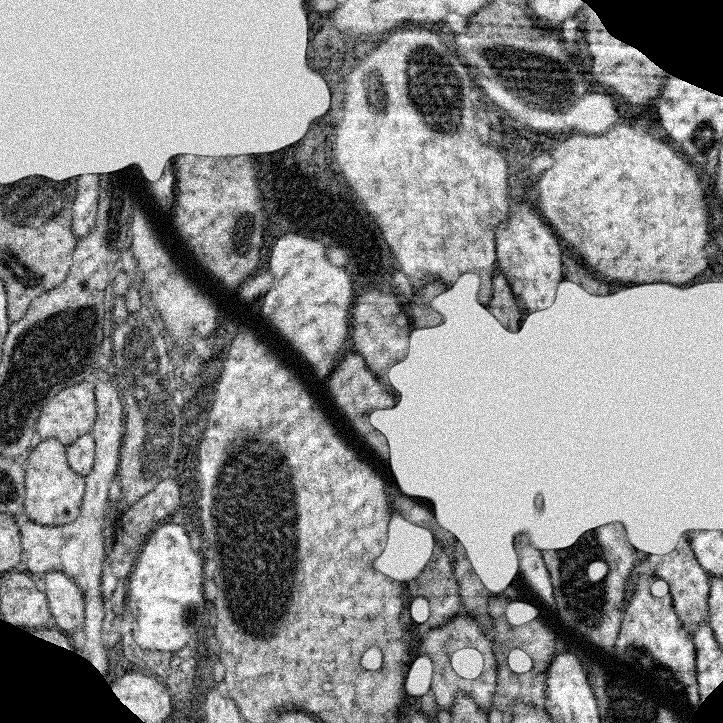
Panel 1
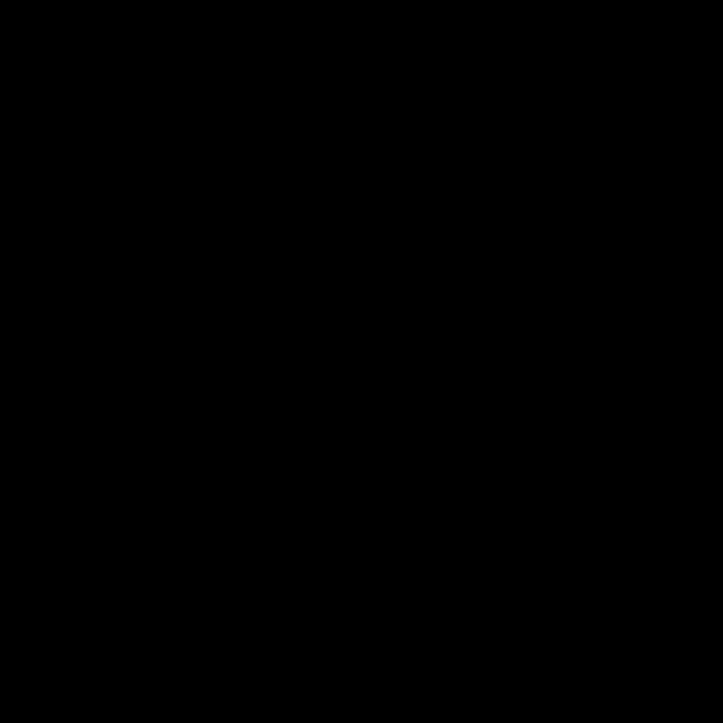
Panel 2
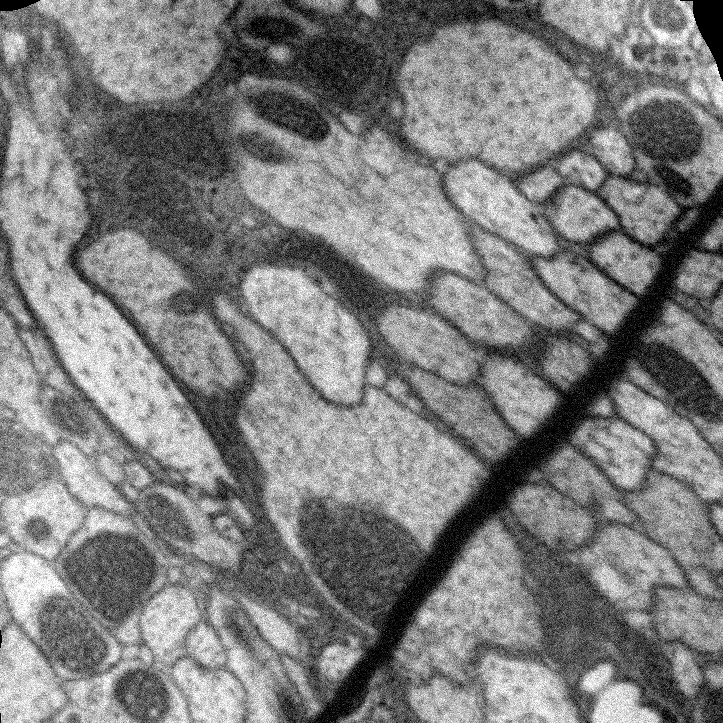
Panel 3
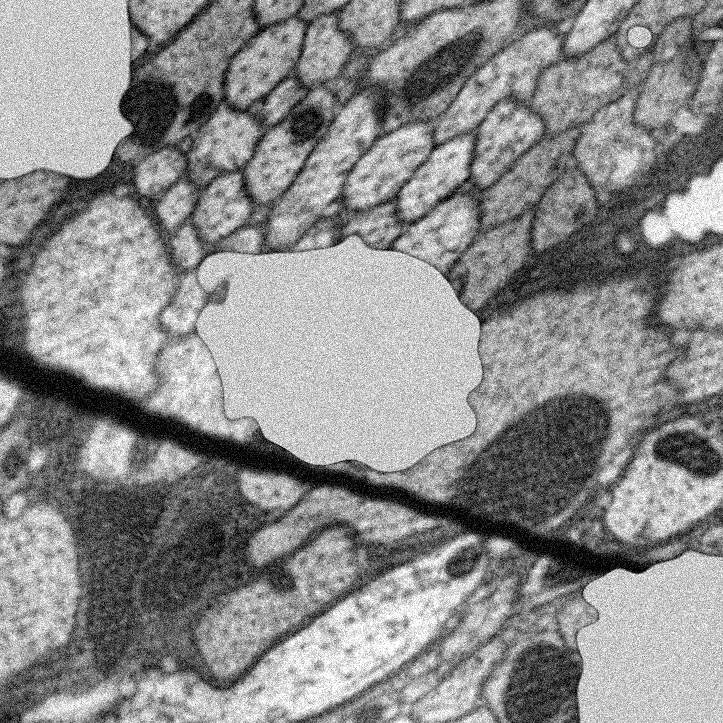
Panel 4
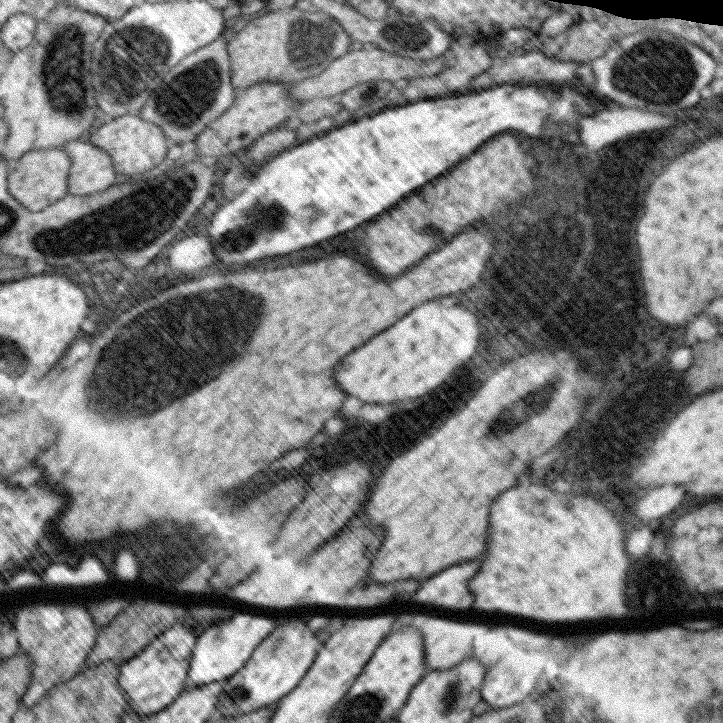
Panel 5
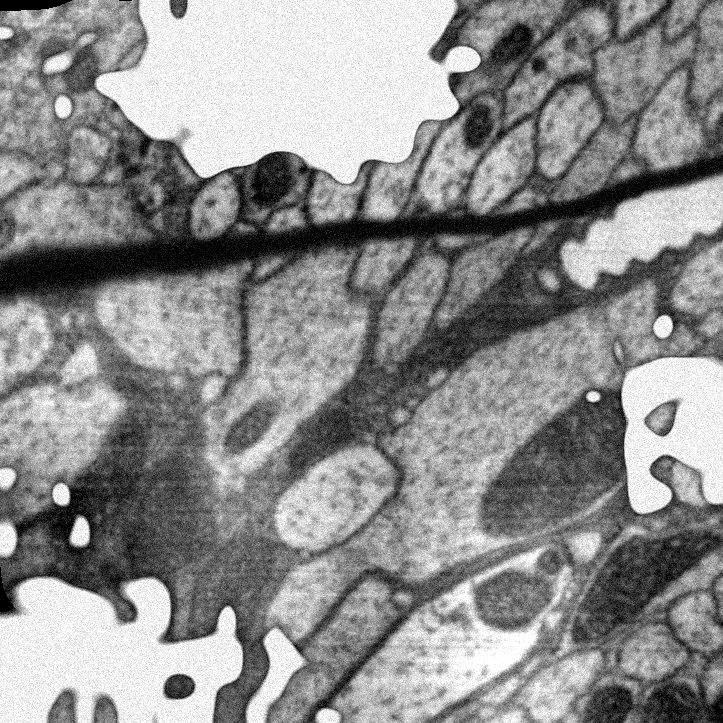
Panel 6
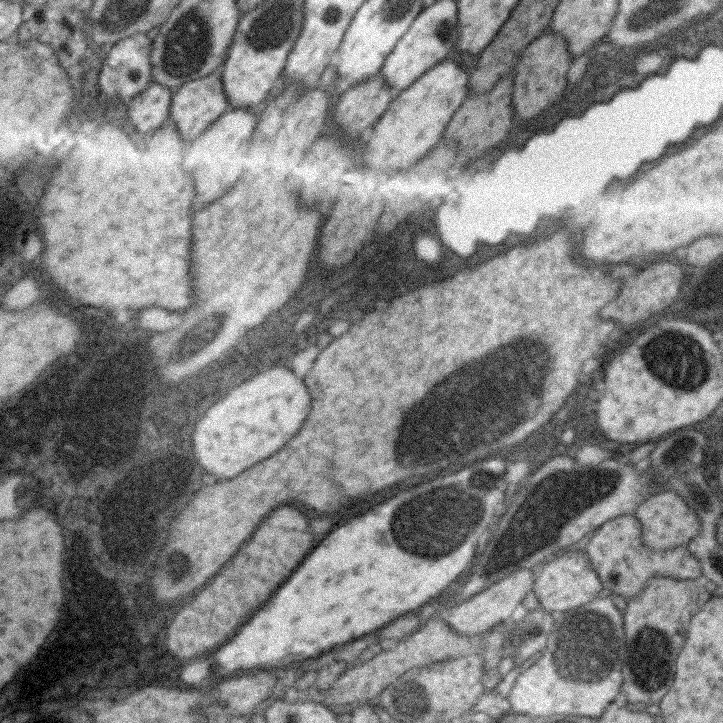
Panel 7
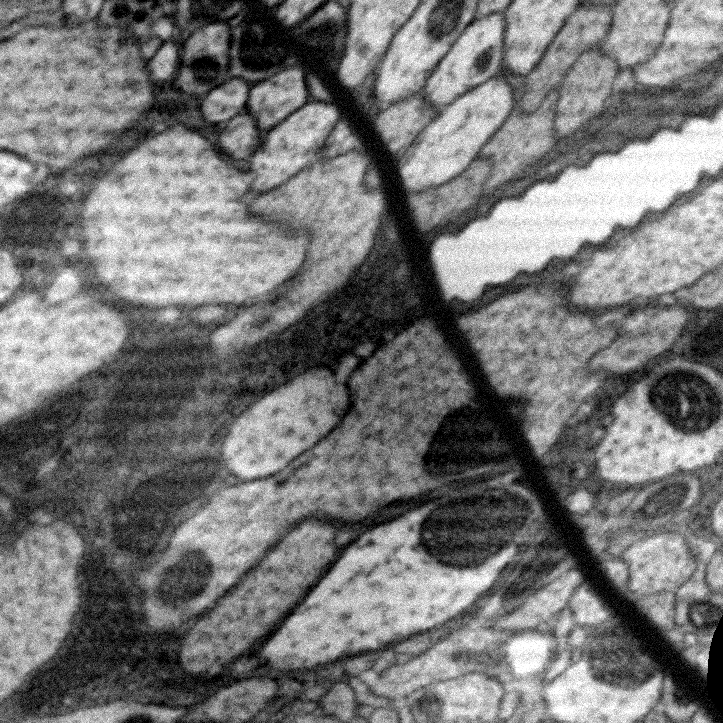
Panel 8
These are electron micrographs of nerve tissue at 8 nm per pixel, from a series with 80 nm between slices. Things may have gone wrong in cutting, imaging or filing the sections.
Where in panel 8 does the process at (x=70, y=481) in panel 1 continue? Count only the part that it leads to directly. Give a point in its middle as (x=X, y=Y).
(x=661, y=563)

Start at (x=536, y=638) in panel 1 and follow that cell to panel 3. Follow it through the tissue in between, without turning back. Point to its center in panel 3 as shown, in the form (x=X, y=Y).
(x=668, y=511)

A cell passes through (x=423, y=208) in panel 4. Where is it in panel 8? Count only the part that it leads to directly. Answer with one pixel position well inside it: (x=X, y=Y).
(x=474, y=58)

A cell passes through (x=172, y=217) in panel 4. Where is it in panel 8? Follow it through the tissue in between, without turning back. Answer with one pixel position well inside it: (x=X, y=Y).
(x=228, y=99)

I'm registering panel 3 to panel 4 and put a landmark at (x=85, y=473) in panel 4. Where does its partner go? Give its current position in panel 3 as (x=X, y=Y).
(x=252, y=96)

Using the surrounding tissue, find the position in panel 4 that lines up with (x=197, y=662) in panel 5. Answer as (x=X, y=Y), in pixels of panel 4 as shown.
(x=479, y=140)

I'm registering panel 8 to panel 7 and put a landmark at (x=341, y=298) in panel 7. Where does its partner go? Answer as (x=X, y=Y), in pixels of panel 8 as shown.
(x=392, y=298)

